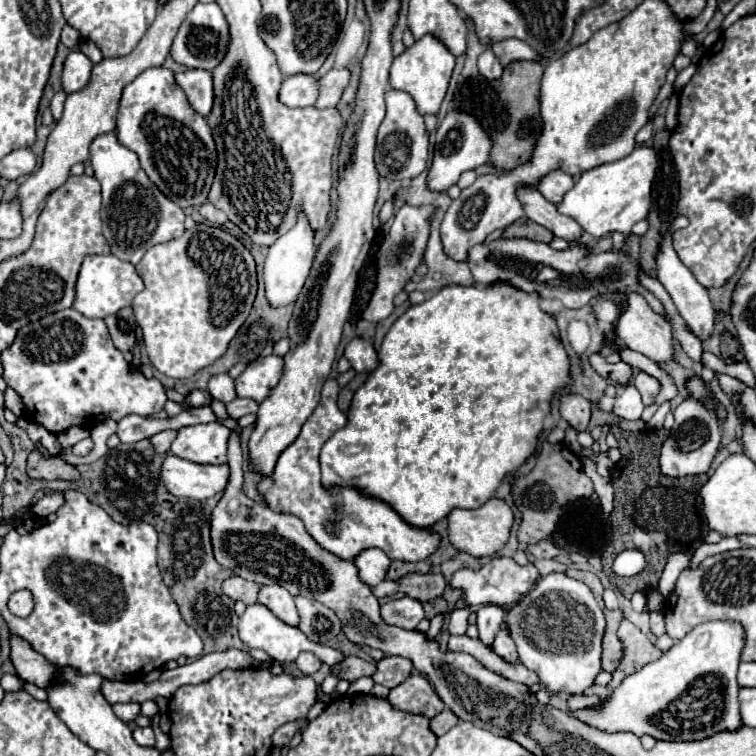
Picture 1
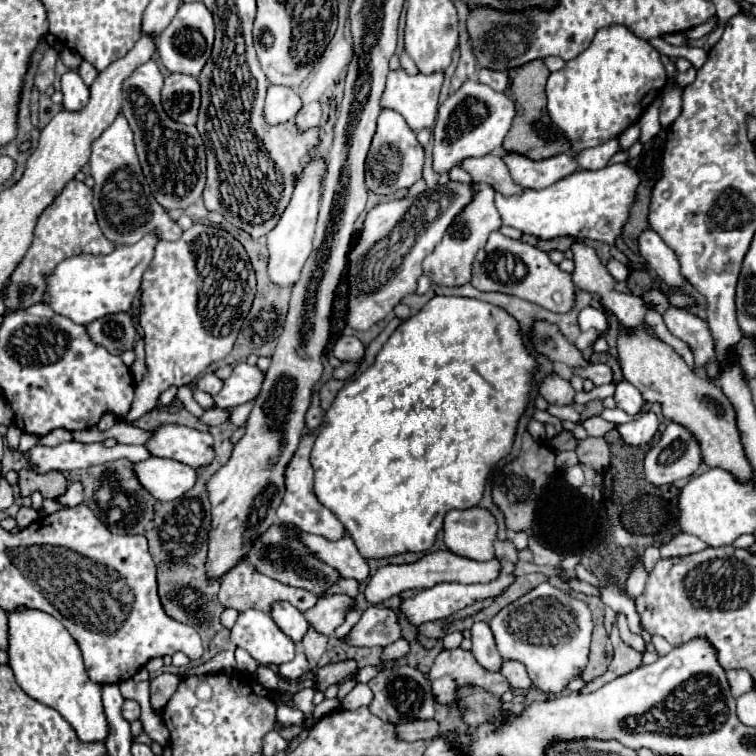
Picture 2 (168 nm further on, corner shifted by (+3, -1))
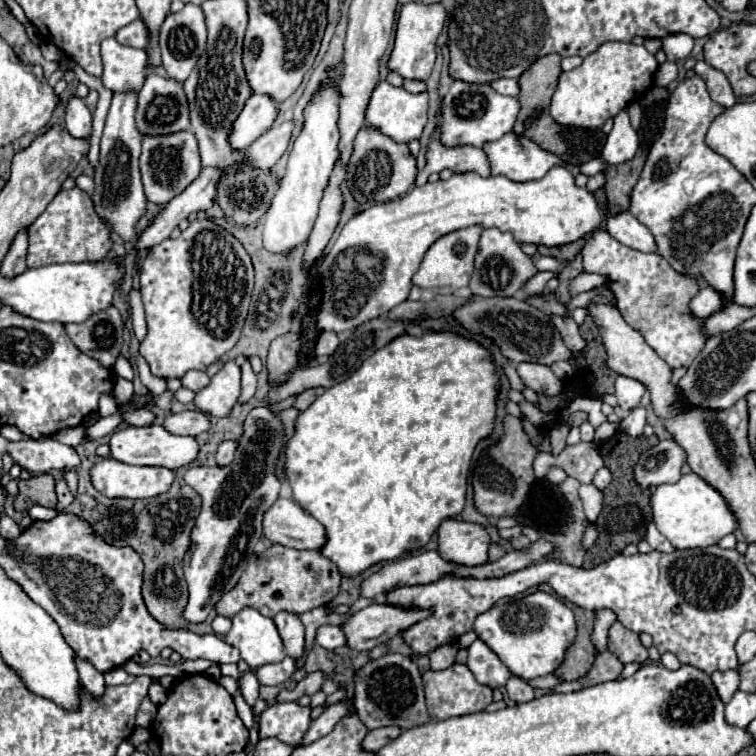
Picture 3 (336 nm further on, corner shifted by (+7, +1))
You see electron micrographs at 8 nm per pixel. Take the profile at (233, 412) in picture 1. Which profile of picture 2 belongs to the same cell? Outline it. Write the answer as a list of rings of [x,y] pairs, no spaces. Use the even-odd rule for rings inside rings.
[[[211,408],[211,410],[207,410],[203,416],[201,416],[201,422],[203,424],[207,424],[207,426],[219,426],[219,424],[223,424],[227,418],[229,418],[229,414],[231,414],[231,410],[227,408]]]

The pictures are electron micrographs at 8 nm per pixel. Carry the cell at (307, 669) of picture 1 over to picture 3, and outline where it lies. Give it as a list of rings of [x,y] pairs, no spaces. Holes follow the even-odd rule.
[[[287,656],[287,658],[283,658],[277,664],[259,666],[255,670],[255,674],[257,674],[259,684],[263,684],[263,686],[277,686],[277,684],[287,682],[293,676],[293,670],[295,670],[295,660]]]

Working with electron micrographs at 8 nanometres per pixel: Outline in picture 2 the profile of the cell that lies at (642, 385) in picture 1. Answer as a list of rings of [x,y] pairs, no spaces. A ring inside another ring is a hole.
[[[621,330],[619,340],[619,364],[627,382],[631,382],[647,402],[659,402],[663,406],[663,414],[689,428],[695,438],[701,442],[701,452],[705,464],[711,468],[721,466],[729,470],[739,480],[751,480],[753,470],[743,454],[743,446],[739,440],[739,430],[735,424],[735,410],[725,394],[707,378],[699,378],[685,360],[665,342],[653,338],[645,330]]]

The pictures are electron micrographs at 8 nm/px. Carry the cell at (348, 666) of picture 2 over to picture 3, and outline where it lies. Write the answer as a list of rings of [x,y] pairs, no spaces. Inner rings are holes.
[[[313,672],[313,674],[305,676],[303,680],[299,680],[299,682],[297,682],[297,686],[295,686],[293,690],[287,690],[287,688],[283,688],[283,690],[277,694],[277,702],[299,700],[303,694],[309,694],[309,696],[313,696],[313,694],[315,694],[315,692],[321,688],[323,680],[325,680],[323,672]]]

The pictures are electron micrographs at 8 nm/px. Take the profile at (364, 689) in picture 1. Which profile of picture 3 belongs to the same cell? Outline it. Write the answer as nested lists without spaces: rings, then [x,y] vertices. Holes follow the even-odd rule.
[[[283,702],[283,704],[273,704],[273,706],[269,706],[269,708],[259,716],[260,739],[275,737],[277,740],[285,742],[285,744],[297,744],[297,742],[303,738],[303,734],[307,732],[309,724],[311,724],[309,714],[311,714],[311,708],[309,708],[309,706],[303,708],[303,706],[299,706],[297,702]]]

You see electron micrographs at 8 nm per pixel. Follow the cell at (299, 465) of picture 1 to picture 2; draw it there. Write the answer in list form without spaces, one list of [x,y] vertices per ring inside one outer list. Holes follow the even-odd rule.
[[[307,432],[291,462],[287,464],[285,468],[285,498],[281,502],[281,506],[277,508],[277,516],[281,522],[287,522],[287,524],[293,524],[297,528],[301,528],[303,532],[309,532],[309,534],[317,534],[317,536],[323,536],[325,540],[339,540],[339,538],[345,538],[347,532],[343,528],[343,524],[335,518],[335,514],[331,510],[327,510],[315,496],[313,492],[313,468],[311,468],[311,462],[309,462],[309,454],[311,454],[311,448],[313,448],[313,442],[315,442],[315,436],[317,432]]]

